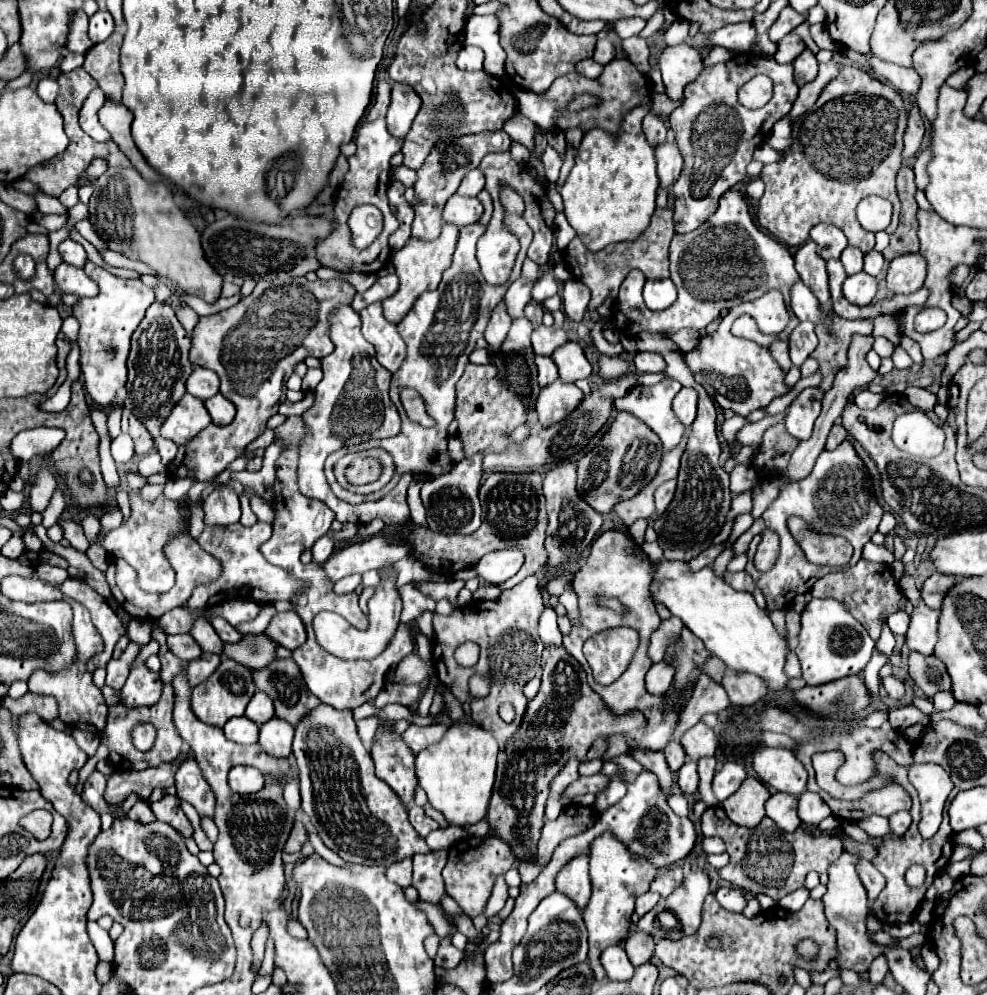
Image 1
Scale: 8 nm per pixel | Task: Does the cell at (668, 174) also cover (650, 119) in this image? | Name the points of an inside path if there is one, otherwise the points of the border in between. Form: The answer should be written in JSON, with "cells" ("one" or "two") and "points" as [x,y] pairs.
{"cells":"two","points":[[654,149],[657,146],[664,144],[668,139]]}

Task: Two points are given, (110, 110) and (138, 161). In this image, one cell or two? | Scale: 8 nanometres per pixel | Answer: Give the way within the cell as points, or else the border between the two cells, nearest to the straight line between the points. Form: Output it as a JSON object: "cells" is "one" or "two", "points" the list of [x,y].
{"cells":"one","points":[[122,136]]}

